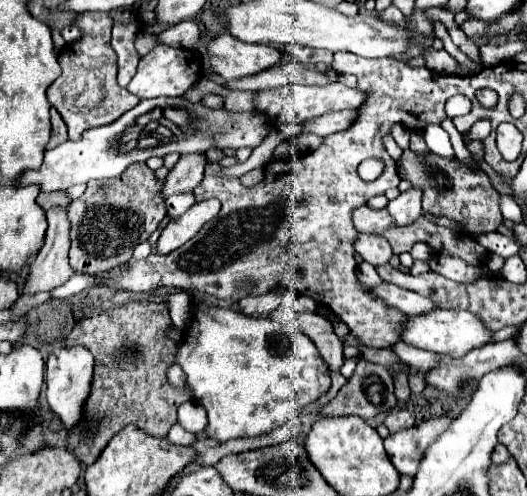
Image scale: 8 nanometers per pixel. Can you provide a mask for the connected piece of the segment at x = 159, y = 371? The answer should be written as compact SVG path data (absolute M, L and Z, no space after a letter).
M128 303L112 311L104 311L92 317L84 317L68 335L66 345L84 345L94 355L92 389L84 403L82 419L66 433L66 449L72 451L84 465L92 465L108 441L126 425L136 425L152 437L166 437L168 429L176 423L176 409L184 401L192 399L192 393L178 391L168 385L166 369L174 363L178 345L166 339L166 329L172 325L166 303Z

